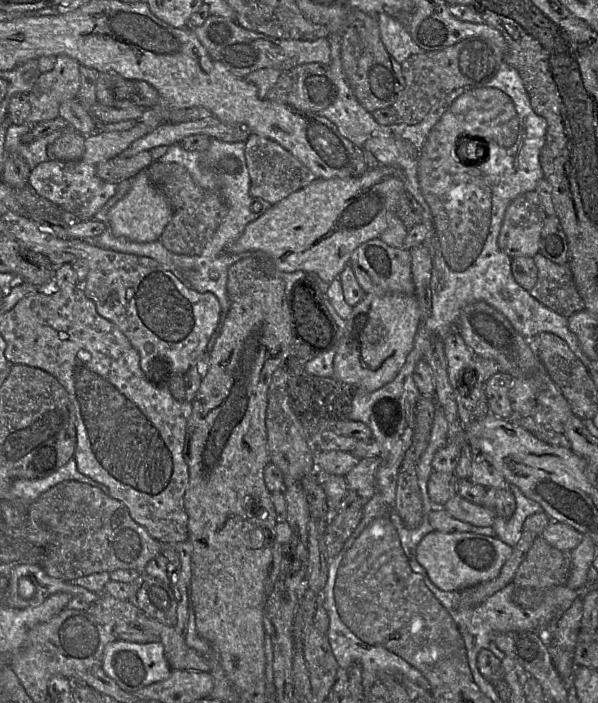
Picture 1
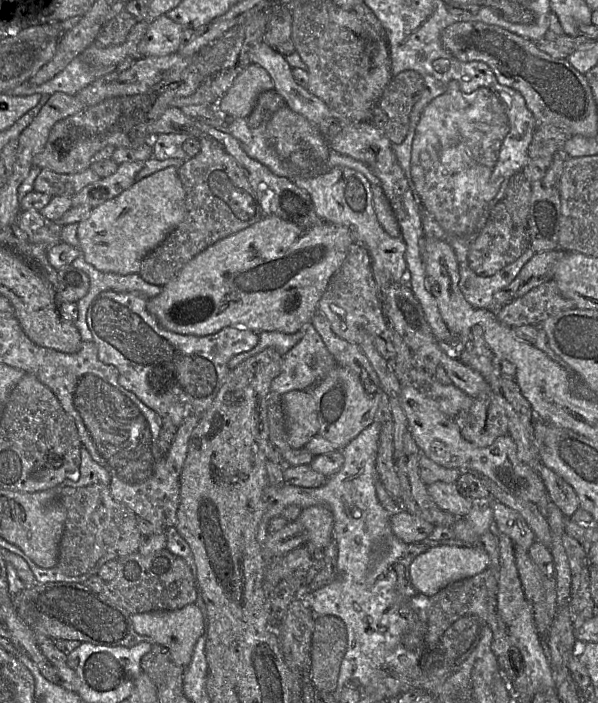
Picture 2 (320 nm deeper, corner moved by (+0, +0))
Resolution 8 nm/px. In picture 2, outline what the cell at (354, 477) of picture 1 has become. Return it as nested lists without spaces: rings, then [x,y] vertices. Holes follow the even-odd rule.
[[[310,506],[304,508],[297,520],[307,534],[306,543],[313,556],[323,552],[324,548],[333,539],[333,515],[324,506]]]

